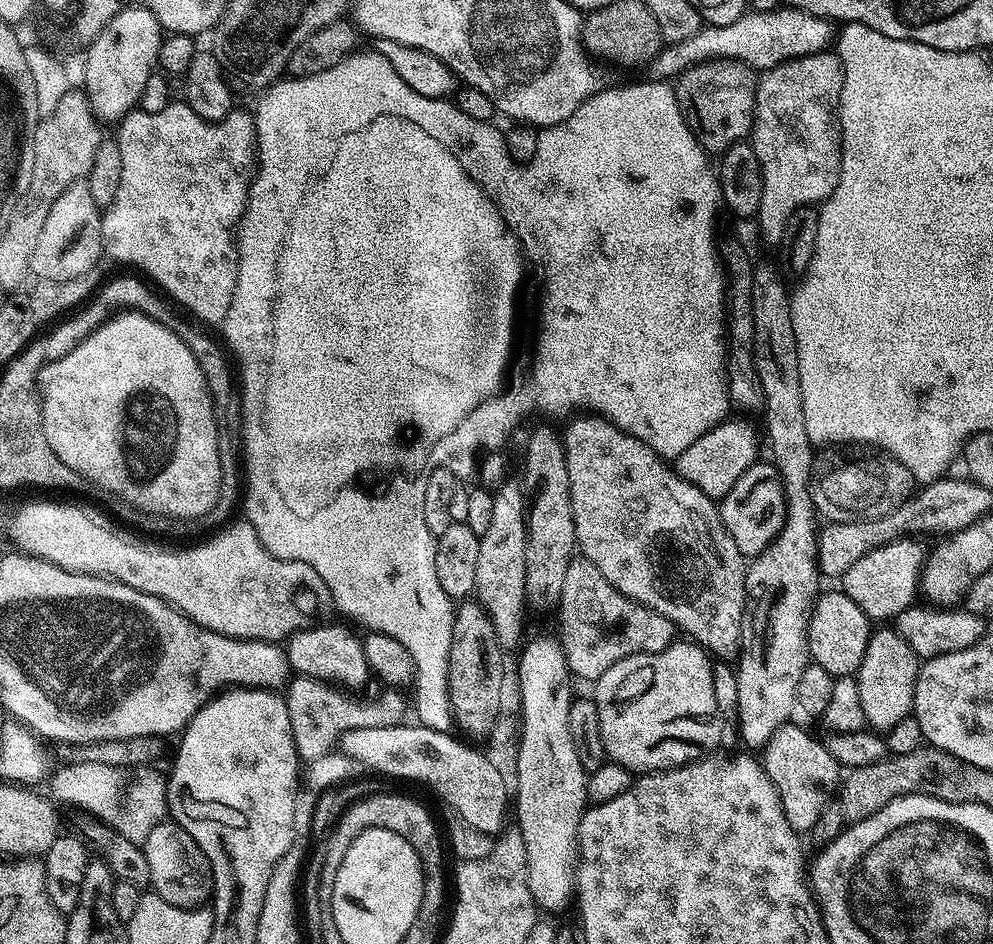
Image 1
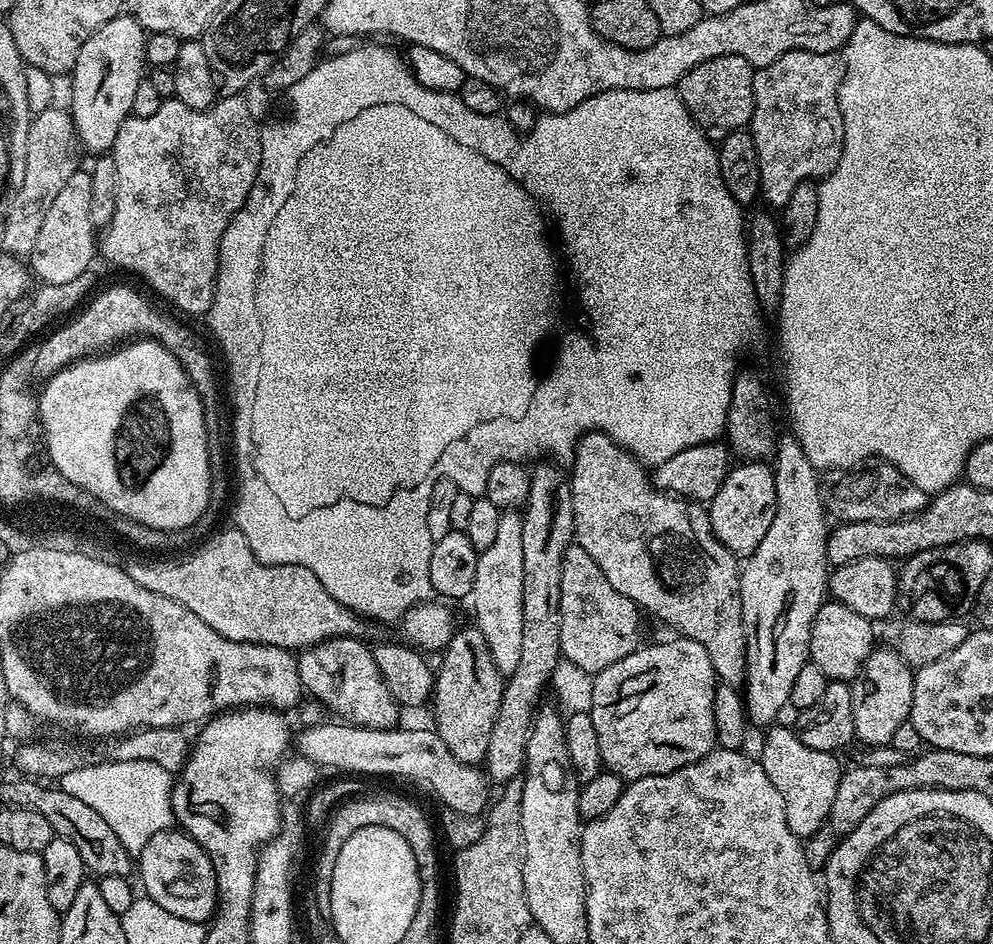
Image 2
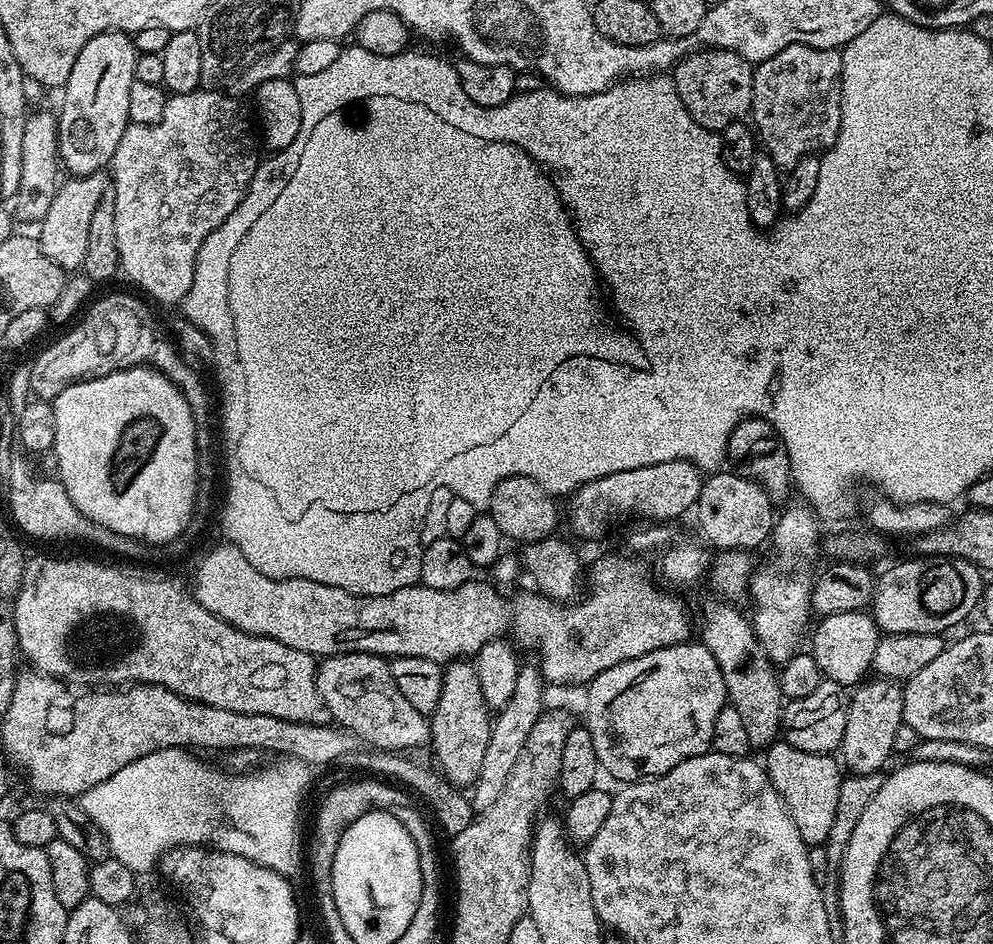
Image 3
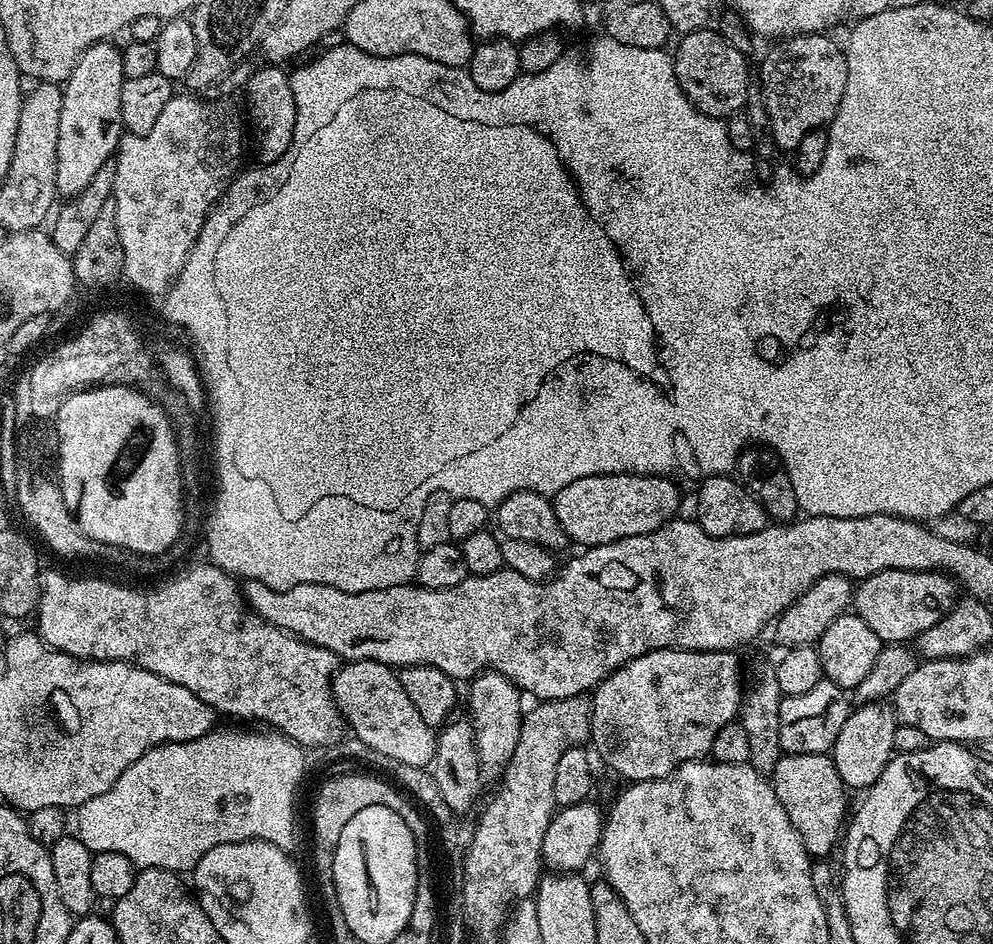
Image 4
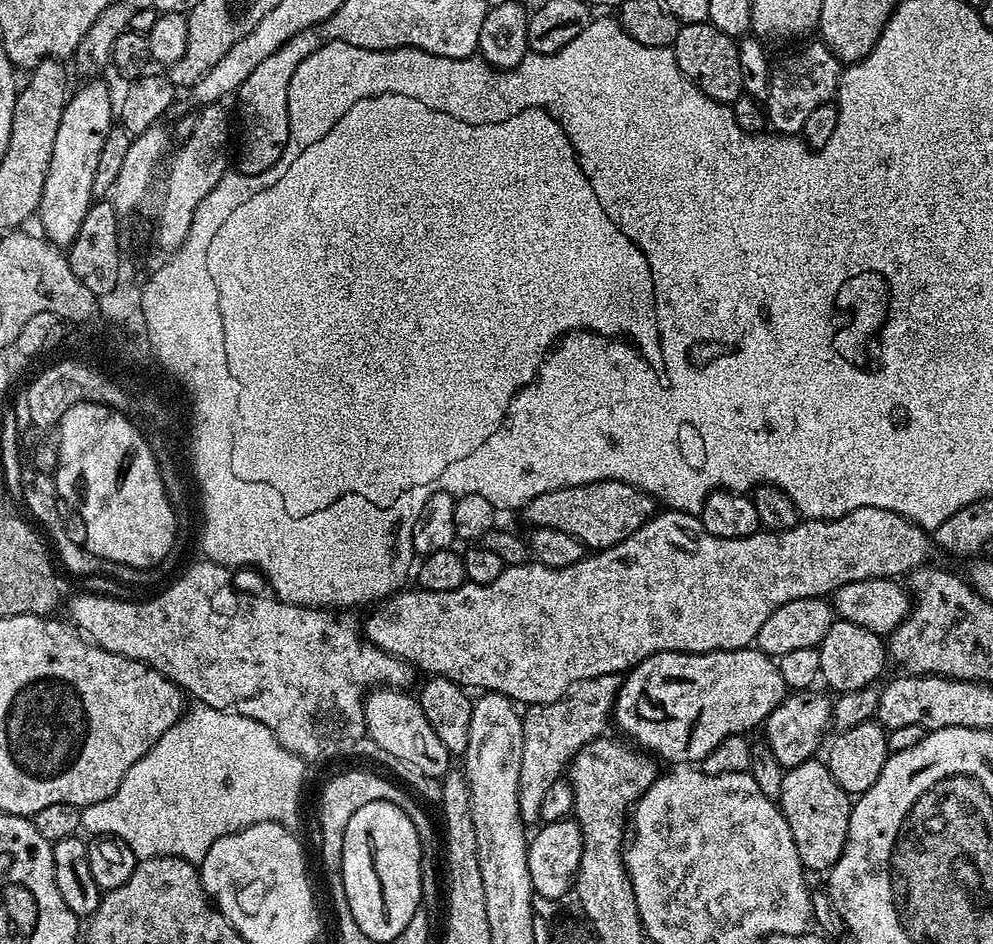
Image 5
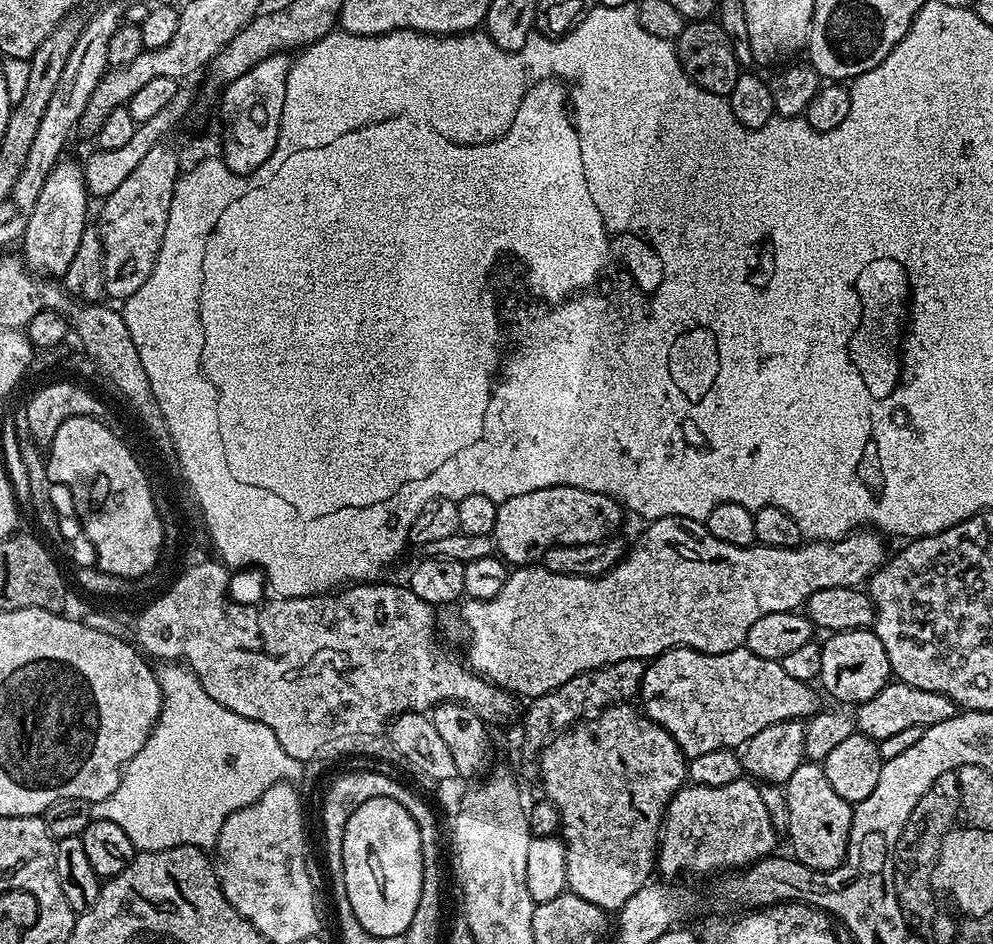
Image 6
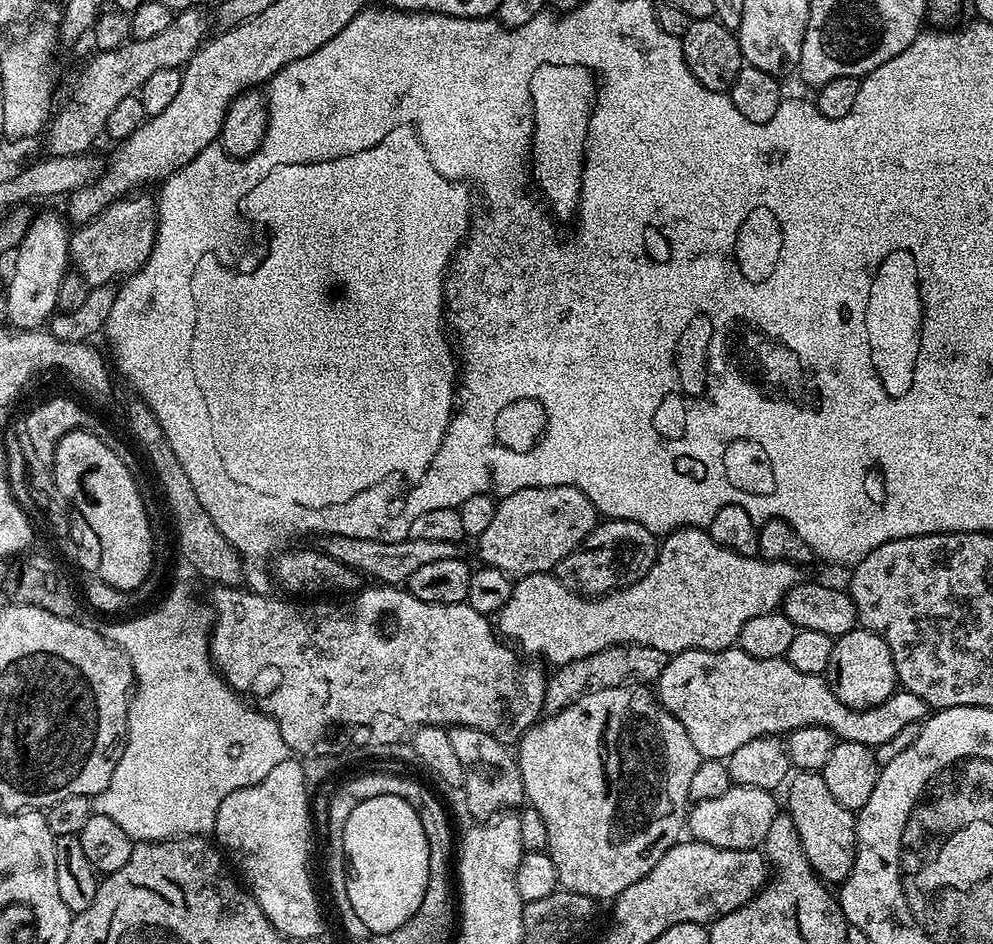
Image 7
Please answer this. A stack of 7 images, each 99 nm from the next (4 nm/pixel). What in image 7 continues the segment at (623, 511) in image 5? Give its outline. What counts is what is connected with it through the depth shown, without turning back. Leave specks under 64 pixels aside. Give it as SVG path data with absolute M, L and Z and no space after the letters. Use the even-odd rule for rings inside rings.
M542 486L541 488L527 488L518 490L514 494L503 497L494 510L494 518L490 526L482 530L478 538L480 544L481 565L502 570L513 578L538 574L539 572L551 573L562 558L571 552L596 529L598 513L595 506L574 486Z

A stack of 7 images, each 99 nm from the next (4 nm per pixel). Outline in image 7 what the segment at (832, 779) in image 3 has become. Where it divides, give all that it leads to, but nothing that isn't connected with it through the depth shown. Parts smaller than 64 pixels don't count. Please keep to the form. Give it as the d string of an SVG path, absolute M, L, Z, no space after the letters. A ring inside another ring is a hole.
M797 771L787 781L787 788L786 811L790 818L794 818L798 838L802 838L804 857L821 880L832 886L843 884L856 857L856 816L846 806L842 806L842 802L834 799L820 772Z

